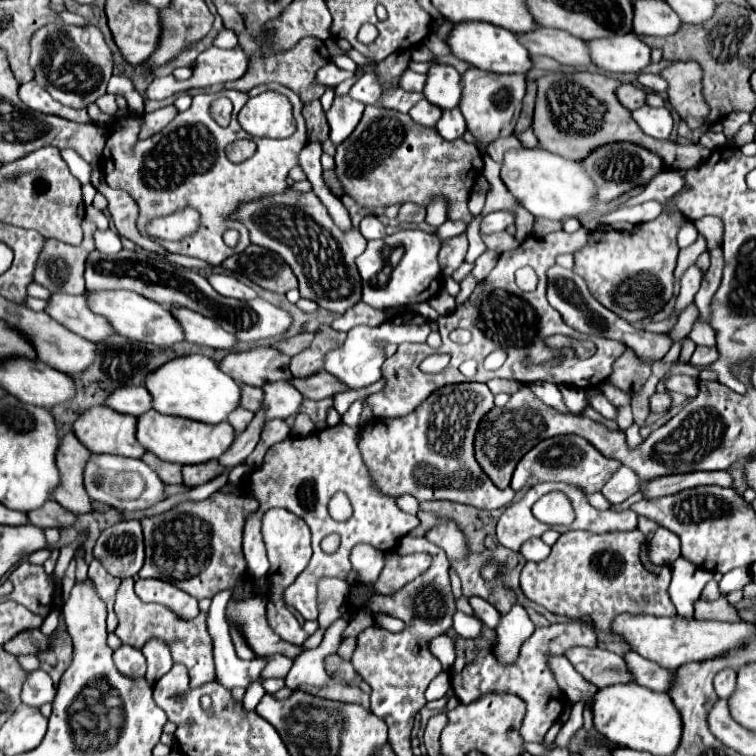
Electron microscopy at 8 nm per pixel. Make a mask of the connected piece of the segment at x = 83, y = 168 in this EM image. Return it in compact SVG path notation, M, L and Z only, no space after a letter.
M67 149L65 153L61 151L61 155L63 155L63 159L67 161L71 173L73 173L81 183L91 183L91 165L89 165L89 163L85 163L85 161L83 161L79 155L75 155L71 149Z

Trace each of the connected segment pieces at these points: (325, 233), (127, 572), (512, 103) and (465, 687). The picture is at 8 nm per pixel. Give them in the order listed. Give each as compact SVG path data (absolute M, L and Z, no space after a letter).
M289 189L287 193L275 193L271 197L263 195L259 201L241 203L239 209L231 213L231 219L237 221L237 215L247 227L251 243L279 253L291 265L299 279L301 297L337 315L343 315L361 301L361 277L355 259L363 253L367 241L357 229L349 233L341 231L313 191L301 193Z
M121 521L107 527L95 545L95 559L119 577L133 577L143 565L143 533L139 521Z
M469 67L461 75L461 85L463 97L459 101L459 109L467 121L467 131L481 139L483 147L487 147L497 137L513 135L517 117L521 113L521 101L525 95L525 75L499 75L491 71L481 71L477 67Z
M581 617L571 623L555 623L549 627L539 627L531 635L531 639L523 643L517 663L511 667L503 667L493 655L495 631L483 627L483 637L479 637L475 641L461 639L453 629L447 635L457 641L457 645L455 645L457 659L455 659L455 665L449 669L449 675L451 675L451 687L453 687L455 695L459 695L459 701L469 705L469 703L477 701L479 697L483 697L485 693L515 693L527 705L527 713L523 717L519 733L521 733L523 741L533 741L533 743L543 743L547 729L557 721L557 717L561 715L563 705L565 705L565 701L559 701L559 699L563 699L563 693L557 687L555 677L547 667L547 661L545 661L547 653L563 655L565 649L571 645L593 647L597 643L597 633L595 633L591 621L587 621L587 617Z

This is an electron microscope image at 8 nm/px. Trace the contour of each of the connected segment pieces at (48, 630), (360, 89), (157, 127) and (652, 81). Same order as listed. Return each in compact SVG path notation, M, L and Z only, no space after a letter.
M52 609L50 614L45 618L40 629L44 635L51 635L59 625L60 611Z
M365 73L365 75L351 87L349 95L351 95L353 99L357 99L357 101L363 101L365 105L373 105L373 103L377 103L381 91L383 91L383 87L379 85L377 77L375 77L373 73Z
M167 105L163 109L157 109L153 113L147 113L145 115L145 125L143 125L141 133L139 133L139 139L147 139L147 137L159 133L163 127L167 127L175 119L177 113L179 111L177 111L175 105Z
M639 73L637 81L647 89L647 91L655 91L655 93L665 93L667 91L667 83L653 73Z

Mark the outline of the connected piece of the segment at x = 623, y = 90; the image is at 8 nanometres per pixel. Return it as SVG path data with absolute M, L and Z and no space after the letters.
M619 85L619 91L615 91L615 93L617 93L621 105L629 111L645 105L645 91L635 85Z

